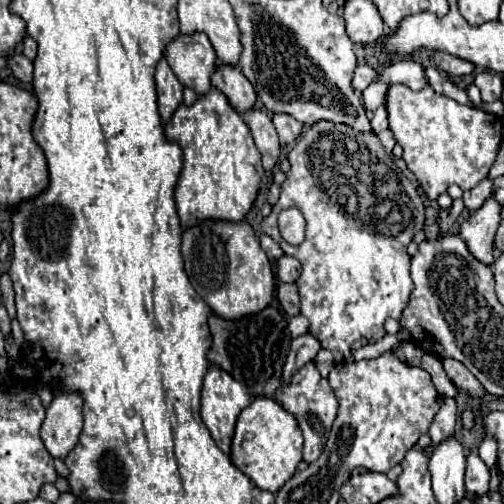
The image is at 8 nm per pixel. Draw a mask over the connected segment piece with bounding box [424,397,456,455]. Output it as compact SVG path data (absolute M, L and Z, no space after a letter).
M444 397L442 403L440 403L440 411L436 413L432 425L430 425L430 431L428 435L432 437L434 445L424 449L424 453L432 453L432 449L444 439L444 437L450 437L452 431L454 431L454 425L456 425L456 401L454 399L448 399Z

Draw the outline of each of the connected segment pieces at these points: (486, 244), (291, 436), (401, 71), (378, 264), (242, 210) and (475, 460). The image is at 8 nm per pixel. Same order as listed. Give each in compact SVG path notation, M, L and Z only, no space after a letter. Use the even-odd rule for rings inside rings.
M490 195L488 201L484 201L484 205L474 211L460 227L460 237L466 241L470 253L486 265L492 263L492 241L502 221L500 211L502 205L494 199L494 195Z
M254 397L238 417L230 457L232 461L242 463L242 471L260 489L276 493L296 473L296 467L302 461L302 433L296 425L296 417L292 417L292 413L288 413L274 397Z
M412 59L394 61L390 67L380 71L380 79L378 81L384 81L388 85L404 83L412 91L420 91L420 89L424 89L424 85L428 85L424 67L420 63L416 63L416 61L412 61Z
M318 121L308 127L290 151L288 161L292 165L288 179L282 183L282 193L272 207L272 213L262 221L262 233L270 235L286 255L292 255L302 263L298 291L302 299L302 315L310 321L308 333L314 335L324 349L332 351L336 363L340 363L348 357L352 343L358 339L366 339L368 343L382 339L386 335L386 319L392 317L400 321L414 289L406 247L424 227L424 203L418 189L384 153L378 135L358 133L342 123ZM288 207L298 207L306 219L308 243L298 247L286 247L286 241L278 231L278 213Z
M212 87L206 95L198 97L192 107L180 105L174 111L172 119L166 123L164 133L168 141L178 143L184 153L184 167L176 185L176 207L178 207L180 225L188 229L192 225L198 225L200 221L228 221L228 223L244 221L246 213L252 209L256 201L264 169L260 161L260 151L254 145L248 125L244 123L240 113L236 113L230 107L226 95Z
M470 453L466 459L466 491L486 493L488 491L490 473L478 453Z

